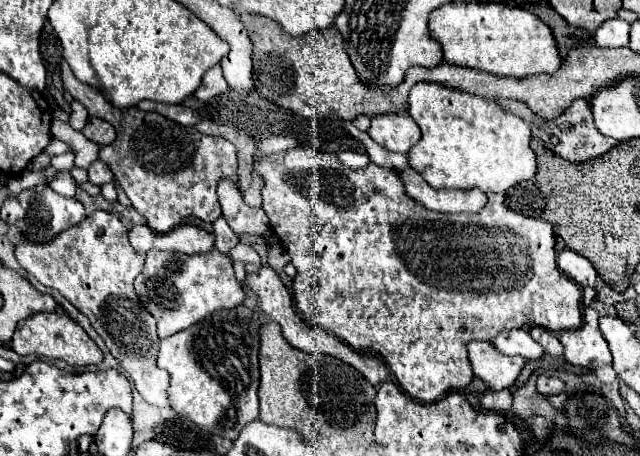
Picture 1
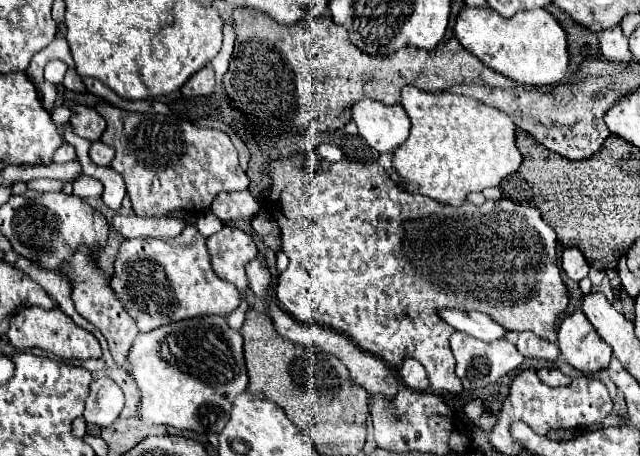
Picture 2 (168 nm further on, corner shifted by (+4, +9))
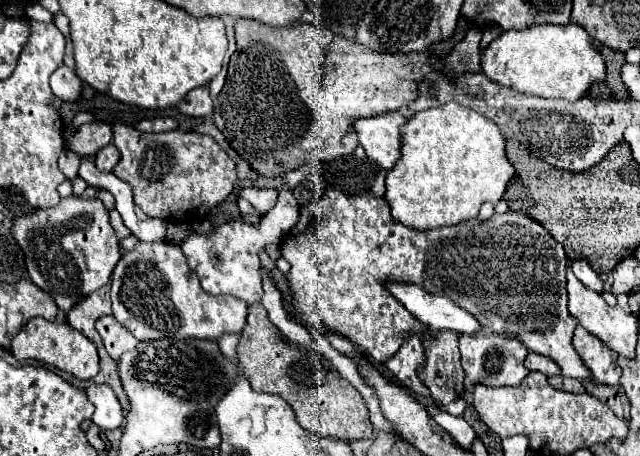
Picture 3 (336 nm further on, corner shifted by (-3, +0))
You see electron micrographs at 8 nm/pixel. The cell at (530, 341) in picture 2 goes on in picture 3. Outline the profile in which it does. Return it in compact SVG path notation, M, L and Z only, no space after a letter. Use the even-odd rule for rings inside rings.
M530 352L530 354L526 356L524 364L526 364L528 370L538 370L538 372L542 372L542 374L546 374L546 376L556 376L556 374L560 374L560 366L558 366L554 360L542 356L542 354L532 354L532 352Z

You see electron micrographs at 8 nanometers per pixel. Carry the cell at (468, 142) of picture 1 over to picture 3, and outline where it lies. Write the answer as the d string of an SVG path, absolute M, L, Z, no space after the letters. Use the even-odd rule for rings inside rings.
M450 102L438 108L412 114L402 132L402 158L386 174L386 194L394 220L400 220L408 228L428 230L438 226L452 226L462 220L478 216L484 202L496 204L506 192L506 184L516 176L516 168L506 158L506 136L492 120L466 108L458 102Z

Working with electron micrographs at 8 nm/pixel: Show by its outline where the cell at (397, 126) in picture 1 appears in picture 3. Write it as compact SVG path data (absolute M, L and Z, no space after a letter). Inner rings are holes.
M388 112L372 118L358 118L354 130L368 158L378 162L384 170L390 170L402 156L402 124L406 116L402 112Z

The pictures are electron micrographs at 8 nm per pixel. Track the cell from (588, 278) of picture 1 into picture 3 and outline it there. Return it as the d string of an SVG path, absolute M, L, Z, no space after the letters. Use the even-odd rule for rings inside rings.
M574 260L572 262L572 272L576 274L576 278L590 290L594 292L602 292L602 280L600 276L590 268L590 264L586 260Z

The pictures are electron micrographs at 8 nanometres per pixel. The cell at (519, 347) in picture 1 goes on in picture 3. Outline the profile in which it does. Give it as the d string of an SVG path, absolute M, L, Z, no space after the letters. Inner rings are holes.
M390 282L388 290L406 306L408 312L412 312L416 318L420 318L420 322L434 330L452 330L468 336L482 332L482 324L448 298L432 296L416 284L404 282Z

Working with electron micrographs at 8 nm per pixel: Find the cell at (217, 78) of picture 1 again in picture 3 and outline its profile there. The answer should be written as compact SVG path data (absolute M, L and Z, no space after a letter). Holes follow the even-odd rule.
M200 86L200 88L194 88L192 92L188 92L188 96L178 104L178 110L182 114L194 116L194 118L212 116L214 102L210 98L210 88L208 86Z

